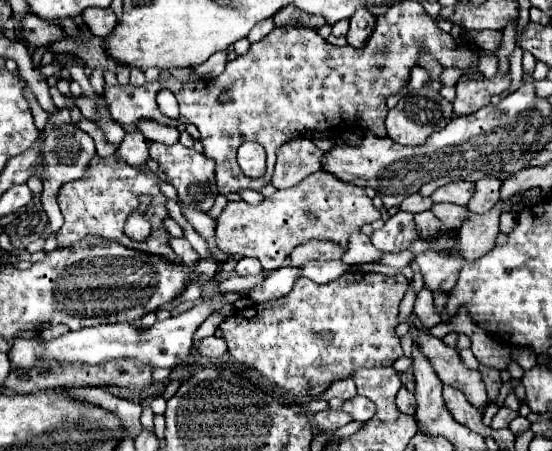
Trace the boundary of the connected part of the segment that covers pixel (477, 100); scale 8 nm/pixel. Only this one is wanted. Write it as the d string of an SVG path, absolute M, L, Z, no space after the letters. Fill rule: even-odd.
M465 74L459 78L457 96L453 100L453 108L457 116L467 116L471 112L477 112L479 108L487 106L493 94L501 94L511 84L511 76L507 74L495 74L493 78L467 78Z

